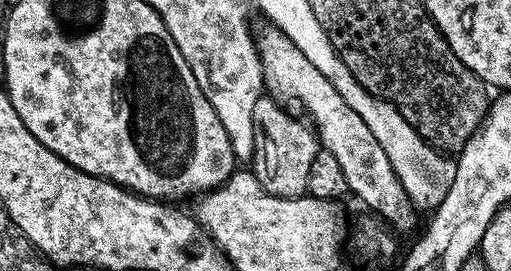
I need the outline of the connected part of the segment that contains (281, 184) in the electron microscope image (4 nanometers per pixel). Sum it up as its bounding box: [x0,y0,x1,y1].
[250,94,318,198]

